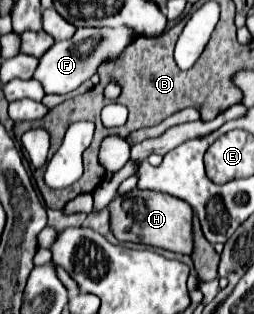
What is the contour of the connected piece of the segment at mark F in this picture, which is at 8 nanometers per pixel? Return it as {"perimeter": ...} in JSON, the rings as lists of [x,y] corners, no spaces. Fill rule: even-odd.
{"perimeter":[[[131,27],[77,29],[71,39],[57,41],[39,59],[39,67],[37,67],[35,75],[33,75],[33,79],[37,79],[47,93],[69,93],[69,91],[77,89],[83,81],[91,79],[97,73],[97,69],[99,69],[101,63],[105,63],[109,59],[117,59],[117,55],[121,55],[121,51],[125,51],[125,47],[135,37],[137,37],[137,33]]]}

